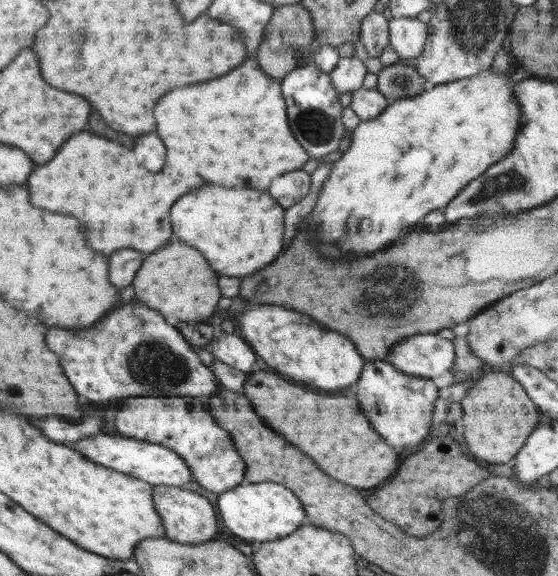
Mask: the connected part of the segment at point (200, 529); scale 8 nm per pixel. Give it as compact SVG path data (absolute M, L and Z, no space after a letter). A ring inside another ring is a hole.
M154 485L152 493L152 502L162 520L166 537L170 540L178 541L184 544L198 544L198 542L210 541L216 534L216 511L212 504L190 490L190 488L175 487L170 485Z

